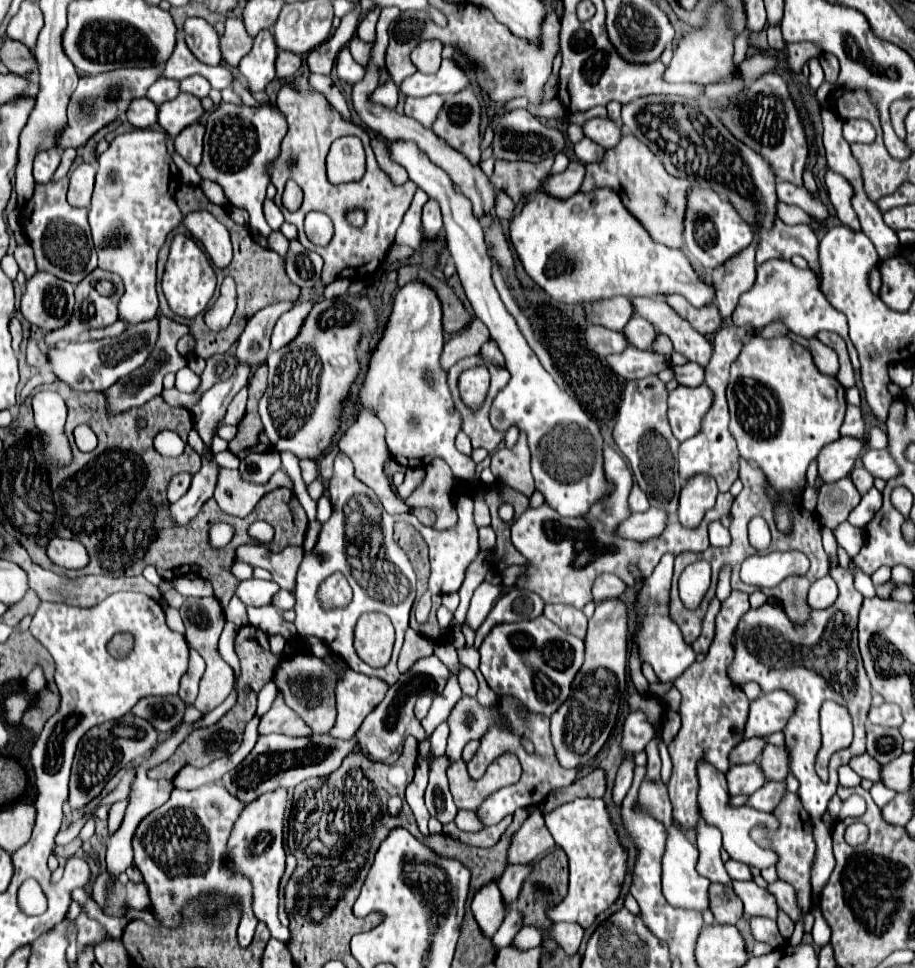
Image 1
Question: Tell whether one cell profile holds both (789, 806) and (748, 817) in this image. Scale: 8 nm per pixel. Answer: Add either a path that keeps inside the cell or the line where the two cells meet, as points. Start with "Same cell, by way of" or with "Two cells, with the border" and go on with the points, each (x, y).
Two cells, with the border (771, 813), (776, 818), (776, 821), (778, 821), (779, 826), (772, 829), (762, 824), (756, 825), (750, 831), (750, 835), (763, 848), (775, 851)

